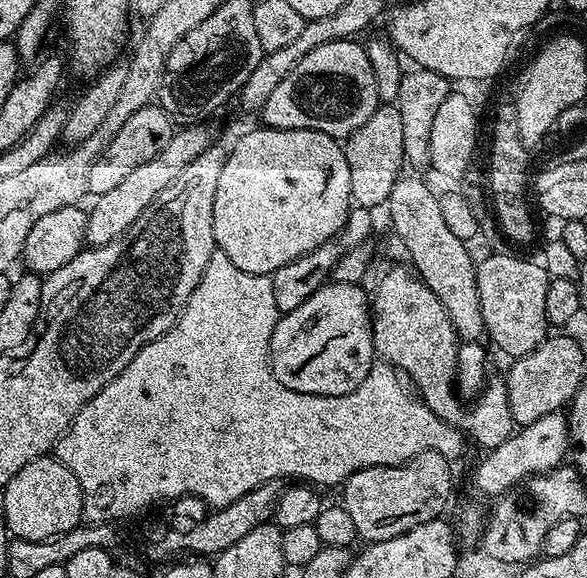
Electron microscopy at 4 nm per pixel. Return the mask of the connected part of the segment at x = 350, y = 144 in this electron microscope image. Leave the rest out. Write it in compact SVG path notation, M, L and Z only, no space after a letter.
M386 102L379 103L378 109L360 126L352 135L345 137L344 151L348 162L348 178L352 178L350 187L351 201L357 207L377 210L378 207L385 205L392 194L392 188L396 186L399 176L403 175L406 155L404 154L404 122L400 110L393 104Z

